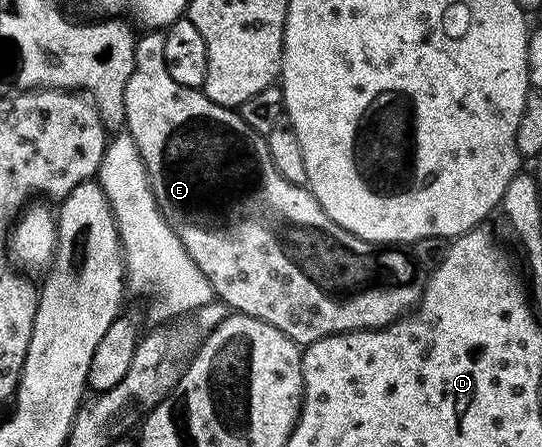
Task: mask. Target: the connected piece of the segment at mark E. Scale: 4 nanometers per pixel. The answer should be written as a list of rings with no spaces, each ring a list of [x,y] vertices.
[[[147,31],[136,40],[133,75],[129,75],[129,83],[125,83],[125,132],[133,139],[145,163],[147,178],[157,199],[160,215],[169,223],[169,227],[173,227],[185,251],[189,251],[189,259],[193,259],[193,263],[197,263],[197,267],[205,271],[205,279],[213,283],[216,298],[222,301],[228,310],[244,313],[253,319],[261,319],[277,327],[277,331],[293,339],[296,345],[306,347],[317,343],[317,339],[325,339],[329,335],[352,333],[358,329],[386,329],[400,317],[406,317],[418,305],[419,297],[423,294],[425,273],[416,265],[414,256],[408,250],[407,253],[403,250],[406,248],[396,247],[391,243],[379,243],[373,247],[372,242],[361,239],[345,231],[337,223],[333,223],[333,219],[325,215],[321,203],[317,203],[310,188],[289,183],[289,179],[285,179],[285,175],[277,171],[269,155],[267,138],[264,134],[253,131],[253,127],[249,127],[249,123],[245,123],[245,119],[241,119],[241,115],[235,109],[227,109],[221,103],[213,103],[213,99],[206,97],[202,89],[181,87],[181,83],[177,83],[177,79],[169,75],[169,67],[165,67],[165,32],[163,31]]]

